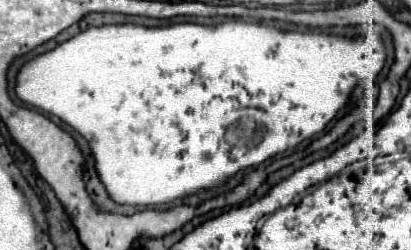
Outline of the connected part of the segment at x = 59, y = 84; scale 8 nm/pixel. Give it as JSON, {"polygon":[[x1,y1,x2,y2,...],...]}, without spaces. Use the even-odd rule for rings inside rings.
{"polygon":[[240,18,226,20,216,26,204,26,204,24,168,24,168,26,138,26,138,24,104,24,86,28,84,32,72,36,70,40,58,44,54,50,44,52,28,60,16,74,16,96,34,106,40,108,52,116,58,116,66,124,70,124,76,132,84,134,86,138,92,136,92,156,94,156,94,168,98,172,100,182,106,188,106,194,116,204,124,206,158,206,168,204,178,198,198,194,202,190,210,190,216,186,222,186,226,180,230,180,234,174,260,166,262,162,284,154,290,148,296,148,300,142,314,138,320,134,332,118,348,104,352,90,358,84,374,86,380,70,386,62,386,44,382,40,382,28,376,22,368,22,368,28,358,38,344,38,344,36,330,36,322,30,278,30,270,28,264,22,244,22]]}

